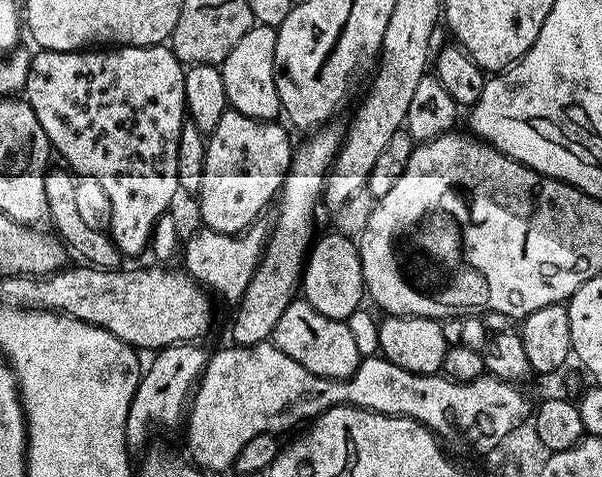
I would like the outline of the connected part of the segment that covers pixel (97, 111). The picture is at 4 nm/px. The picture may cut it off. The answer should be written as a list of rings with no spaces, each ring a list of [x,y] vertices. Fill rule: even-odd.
[[[169,44],[161,45],[124,45],[121,47],[87,47],[81,51],[65,53],[64,51],[52,51],[43,49],[35,52],[30,58],[28,67],[28,79],[24,90],[24,100],[36,111],[36,119],[40,119],[40,127],[44,127],[44,135],[48,135],[51,150],[63,157],[65,164],[79,178],[91,177],[102,188],[106,201],[110,204],[110,229],[108,236],[114,242],[116,248],[127,258],[134,257],[137,253],[147,252],[150,238],[154,236],[154,227],[159,218],[167,216],[170,204],[174,196],[179,196],[178,168],[176,167],[176,155],[178,144],[182,134],[182,122],[187,120],[186,100],[184,99],[184,79],[186,69],[170,48]]]

